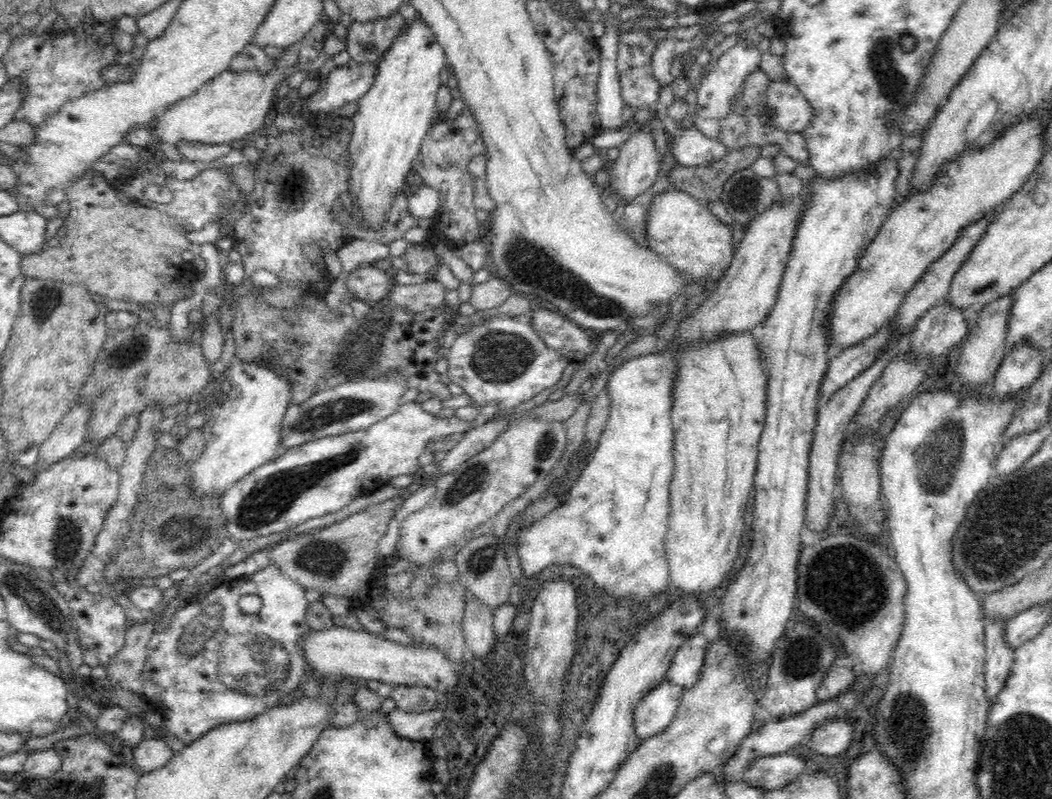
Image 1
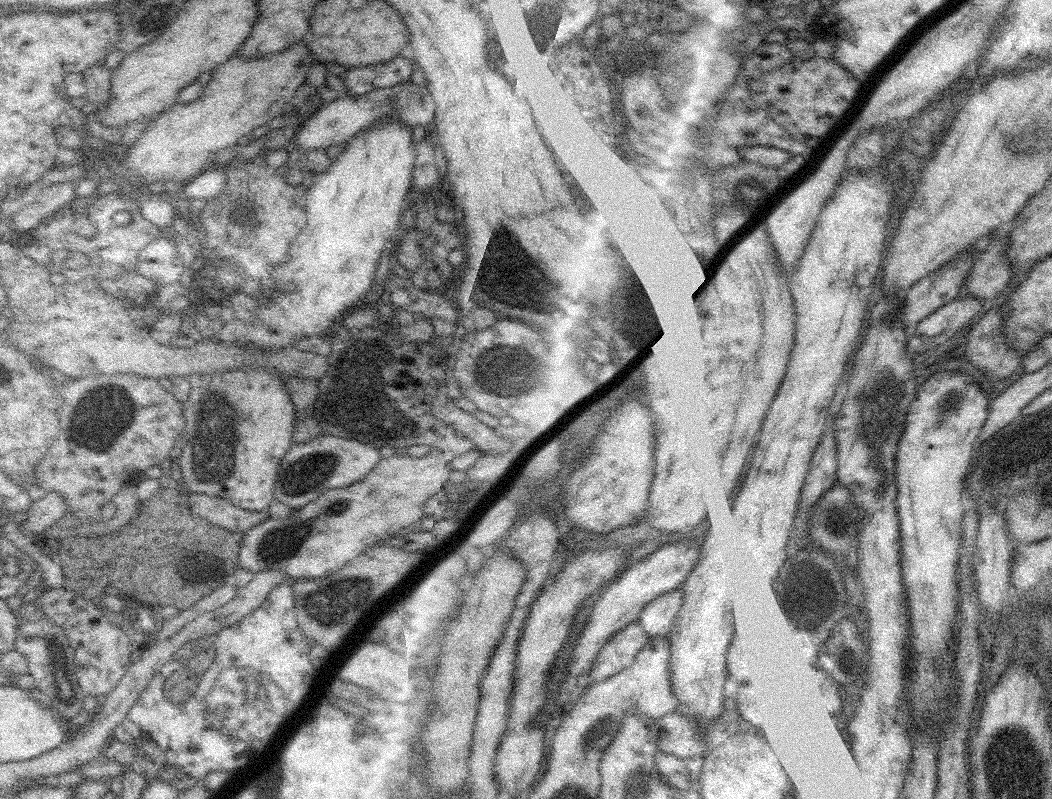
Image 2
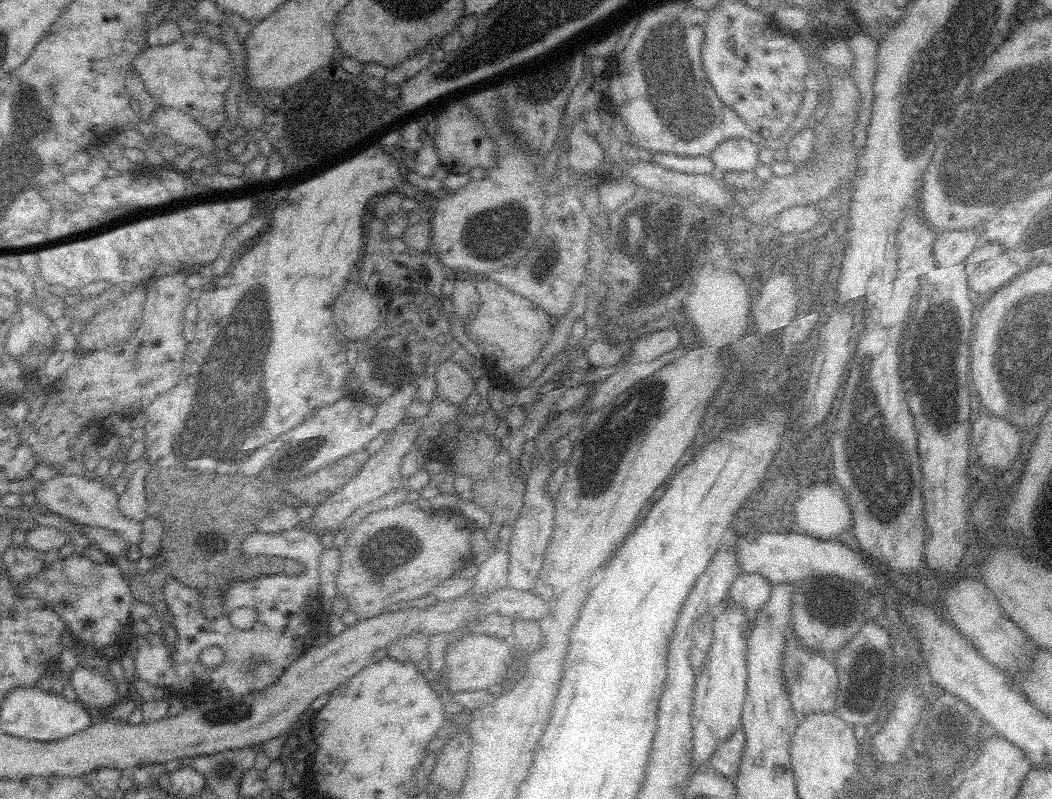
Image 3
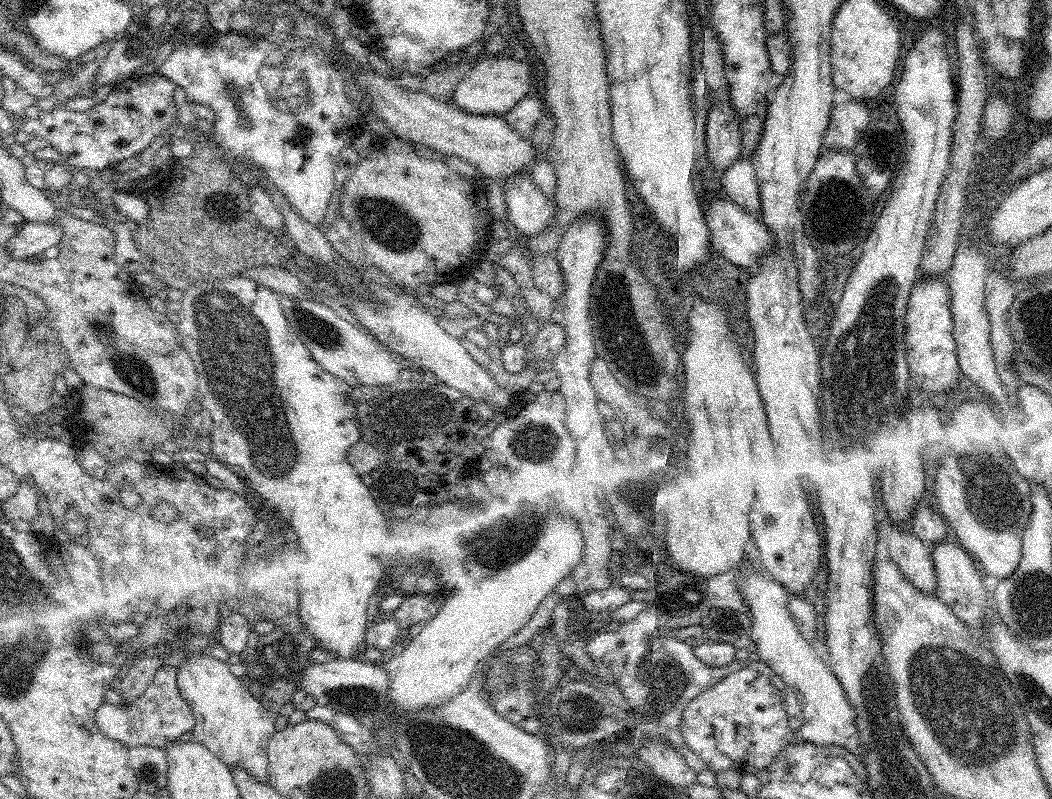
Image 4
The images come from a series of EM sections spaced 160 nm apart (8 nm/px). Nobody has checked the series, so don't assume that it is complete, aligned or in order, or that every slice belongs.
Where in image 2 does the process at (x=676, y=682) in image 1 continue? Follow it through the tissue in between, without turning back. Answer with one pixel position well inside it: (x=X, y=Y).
(x=659, y=615)

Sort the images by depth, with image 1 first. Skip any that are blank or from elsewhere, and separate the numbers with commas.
1, 2, 4, 3

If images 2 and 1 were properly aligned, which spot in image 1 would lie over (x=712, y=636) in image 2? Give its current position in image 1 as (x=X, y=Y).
(x=758, y=672)

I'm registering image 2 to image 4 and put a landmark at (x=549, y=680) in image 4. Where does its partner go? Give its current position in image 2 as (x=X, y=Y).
(x=604, y=91)

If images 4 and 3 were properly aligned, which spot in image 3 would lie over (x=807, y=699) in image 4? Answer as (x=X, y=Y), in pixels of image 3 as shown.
(x=834, y=122)

